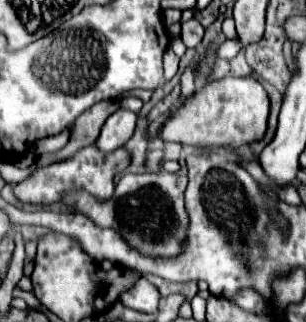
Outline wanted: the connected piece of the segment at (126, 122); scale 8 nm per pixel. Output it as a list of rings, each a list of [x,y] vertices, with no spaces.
[[[117,109],[101,127],[101,135],[97,139],[97,147],[105,153],[109,151],[115,151],[117,147],[123,147],[133,131],[135,131],[135,121],[137,121],[137,115],[133,111],[127,111],[127,109]]]

